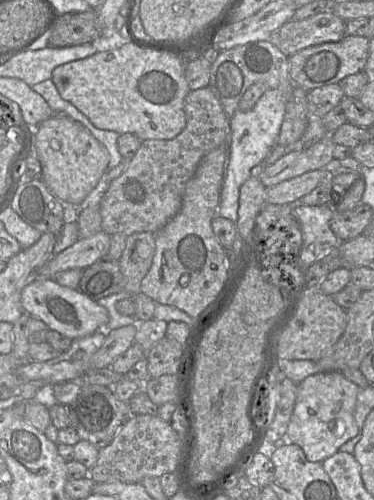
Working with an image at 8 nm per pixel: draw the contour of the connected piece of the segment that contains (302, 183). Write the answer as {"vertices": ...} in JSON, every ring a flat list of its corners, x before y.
{"vertices":[[325,169,314,170,304,173,298,177,283,181,275,186,266,189,266,203,286,205,300,203,301,199,319,186,326,178,330,178]]}

